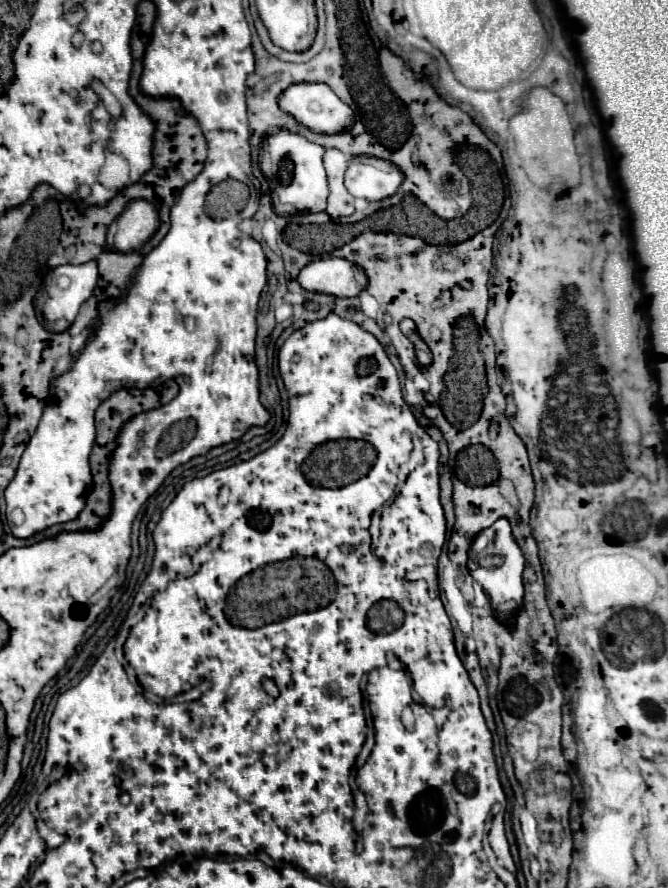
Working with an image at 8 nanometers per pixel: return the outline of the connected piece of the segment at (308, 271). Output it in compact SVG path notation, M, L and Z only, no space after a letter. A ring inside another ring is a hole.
M330 257L306 265L298 275L298 283L312 293L324 293L334 297L356 297L362 291L356 275L358 273L354 263Z

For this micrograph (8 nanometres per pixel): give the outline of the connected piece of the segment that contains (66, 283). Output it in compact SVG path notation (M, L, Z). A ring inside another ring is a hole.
M96 263L84 265L60 265L48 273L48 297L42 305L42 317L46 323L66 319L72 323L80 305L92 295L98 279ZM60 273L60 287L58 287Z

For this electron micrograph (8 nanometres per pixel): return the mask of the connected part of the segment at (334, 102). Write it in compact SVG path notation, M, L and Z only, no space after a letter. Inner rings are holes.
M292 85L280 97L280 109L294 115L298 123L312 131L336 133L348 129L354 121L352 109L342 103L328 85Z

